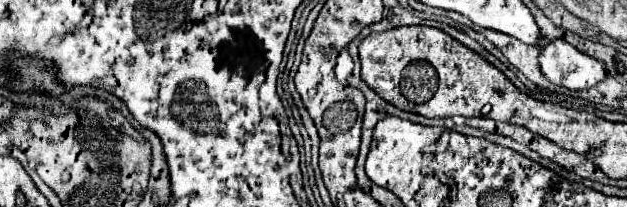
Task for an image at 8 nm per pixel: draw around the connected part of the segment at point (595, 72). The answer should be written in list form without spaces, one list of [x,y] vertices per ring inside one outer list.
[[[554,40],[544,48],[540,56],[540,68],[550,82],[570,90],[592,88],[606,78],[606,72],[598,60],[578,52],[564,40]]]

